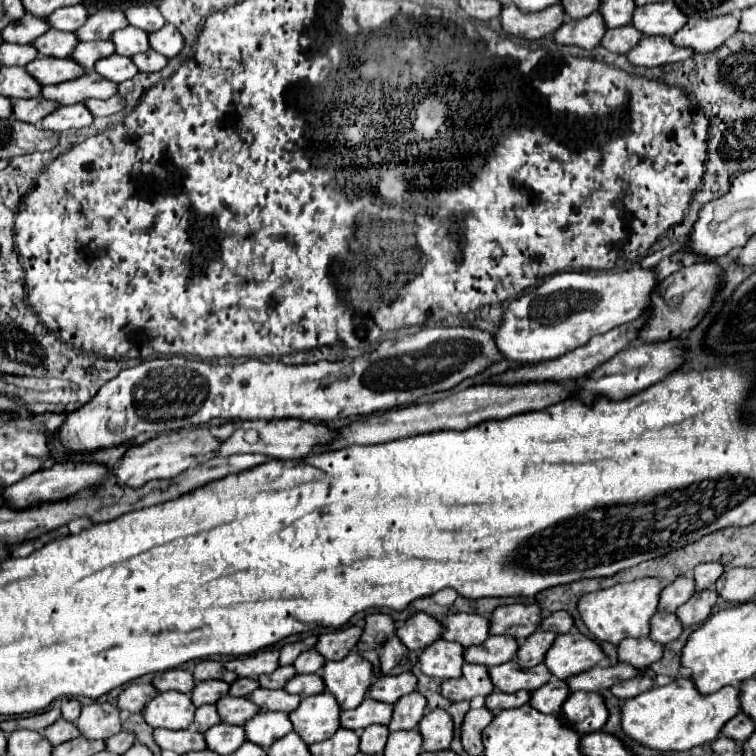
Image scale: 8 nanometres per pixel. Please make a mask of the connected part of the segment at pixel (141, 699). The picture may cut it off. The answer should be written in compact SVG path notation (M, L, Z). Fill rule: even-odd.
M152 683L128 685L118 697L118 707L128 709L130 713L142 713L142 707L146 707L146 703L154 699L154 695L158 695L158 689L152 687Z

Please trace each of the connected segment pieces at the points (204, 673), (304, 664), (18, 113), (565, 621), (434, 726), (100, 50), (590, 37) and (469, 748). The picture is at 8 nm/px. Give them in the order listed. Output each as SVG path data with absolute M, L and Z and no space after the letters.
M206 659L206 661L200 661L196 665L194 679L196 681L202 681L202 679L222 679L226 683L234 683L234 679L238 679L238 675L234 675L234 671L226 671L226 667L220 661Z
M310 649L298 655L298 659L294 661L294 667L298 673L318 673L324 667L324 663L326 659L322 659L322 655L316 653L316 649Z
M34 97L34 99L16 99L12 103L12 113L18 121L26 121L32 125L38 125L46 115L50 115L54 109L58 109L58 103L50 103L50 99Z
M556 611L550 617L546 617L540 627L546 631L554 631L554 633L568 633L572 625L574 625L574 619L568 611Z
M432 709L422 717L418 731L424 737L424 751L450 749L454 737L454 721L444 709Z
M98 41L98 43L78 43L74 53L72 53L72 59L78 61L80 65L84 65L88 71L92 71L92 65L102 59L102 57L110 57L114 55L114 43L108 41Z
M594 11L592 15L580 19L580 21L566 21L556 33L554 39L556 43L562 45L580 45L586 51L592 51L594 47L600 45L602 35L606 33L606 25L602 23L602 15L598 15L598 11Z
M486 707L470 709L462 723L462 745L468 755L482 755L482 731L488 727L488 723L494 719L494 713Z

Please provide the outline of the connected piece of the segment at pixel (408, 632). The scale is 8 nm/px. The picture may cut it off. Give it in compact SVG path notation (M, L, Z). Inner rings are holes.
M428 613L412 615L402 627L398 627L396 637L412 651L424 651L430 643L442 637L442 623Z

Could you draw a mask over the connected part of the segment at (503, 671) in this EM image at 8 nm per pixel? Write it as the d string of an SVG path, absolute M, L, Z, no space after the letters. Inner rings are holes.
M508 661L502 665L490 667L488 673L490 673L490 679L496 685L496 689L504 691L504 693L512 693L512 691L520 691L520 689L536 691L538 687L546 685L552 677L550 669L544 663L526 671L526 669L518 667L516 661Z

